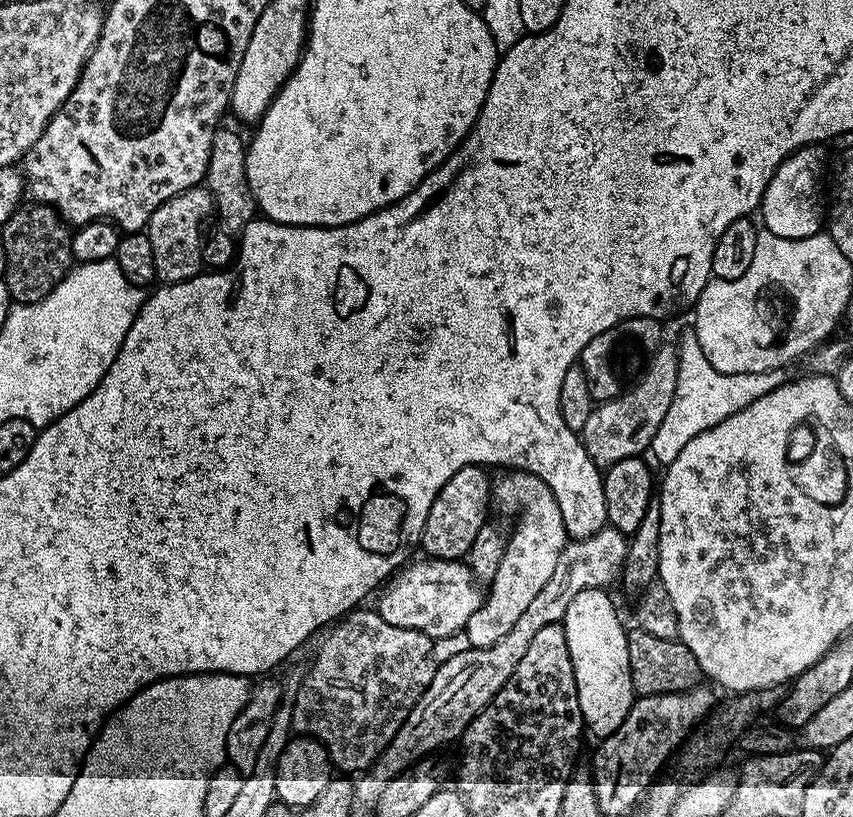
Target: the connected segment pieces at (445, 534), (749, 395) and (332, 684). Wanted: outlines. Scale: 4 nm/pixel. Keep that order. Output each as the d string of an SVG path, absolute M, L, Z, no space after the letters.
M471 464L442 490L438 490L438 498L434 498L434 506L430 506L430 514L426 518L426 526L420 535L419 547L424 548L423 555L434 560L458 560L463 561L468 555L470 546L474 543L474 538L478 538L478 530L486 527L484 515L488 512L488 496L490 500L490 480L483 467Z
M688 326L680 332L680 342L675 345L678 362L677 389L670 410L666 410L666 418L662 418L662 426L658 426L658 434L654 434L650 456L661 466L667 466L682 454L682 446L690 442L690 438L698 438L706 430L718 426L730 414L738 414L738 410L746 410L750 402L758 402L758 398L766 398L778 386L797 379L795 367L775 368L765 372L750 374L726 374L722 370L714 370L710 362L706 362L706 354L702 354L702 346L698 346L695 327Z
M353 610L343 617L327 633L328 637L320 644L320 649L316 652L316 657L312 660L312 665L308 668L308 673L304 676L304 681L300 684L300 689L296 692L296 704L291 705L292 710L292 728L297 733L307 734L320 741L324 745L324 749L328 751L328 759L331 760L333 769L342 771L344 774L352 774L348 772L363 773L371 768L372 763L382 755L384 747L394 738L394 734L398 734L398 730L406 722L409 710L418 702L418 698L422 698L422 694L426 690L426 686L430 686L430 682L434 678L438 667L435 658L432 656L433 637L426 632L420 632L417 628L414 630L406 630L402 626L390 626L390 622L386 622L375 610L369 612L360 612L361 610Z

